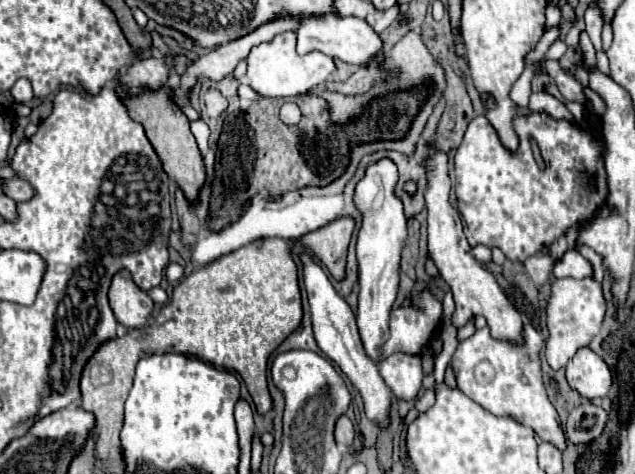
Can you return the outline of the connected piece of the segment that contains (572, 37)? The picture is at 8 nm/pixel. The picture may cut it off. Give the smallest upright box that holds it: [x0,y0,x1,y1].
[565,17,585,46]

